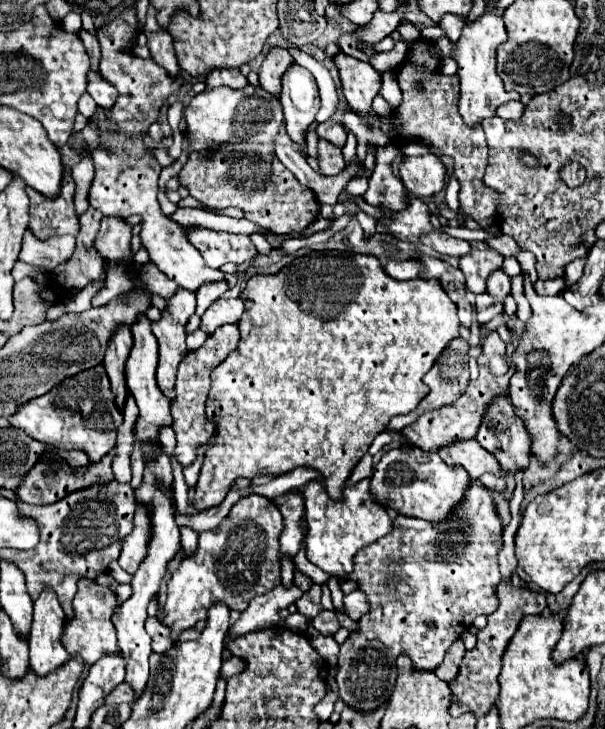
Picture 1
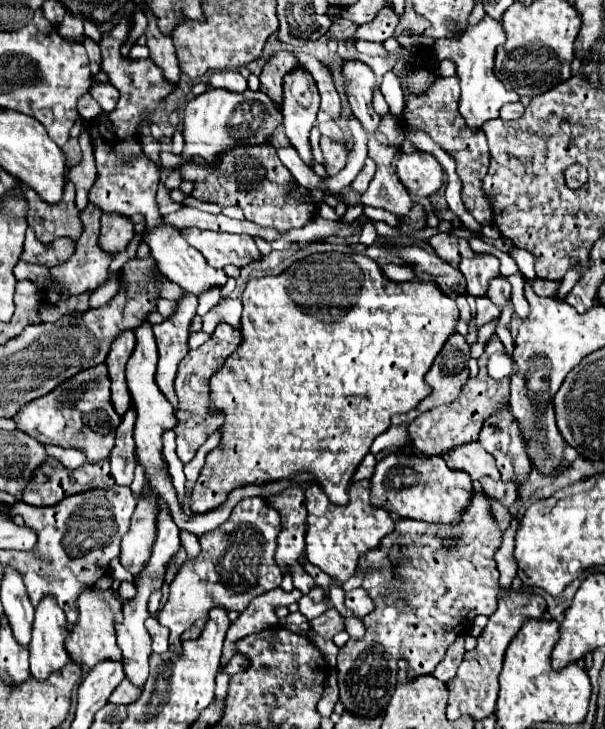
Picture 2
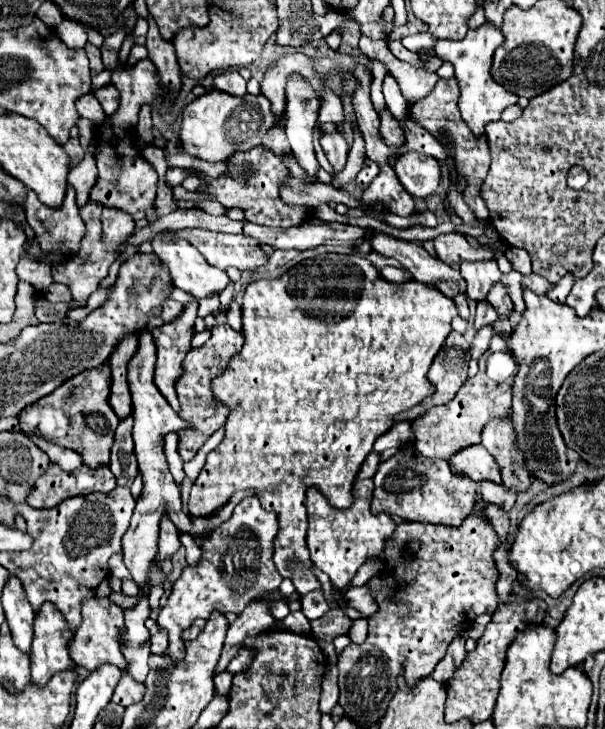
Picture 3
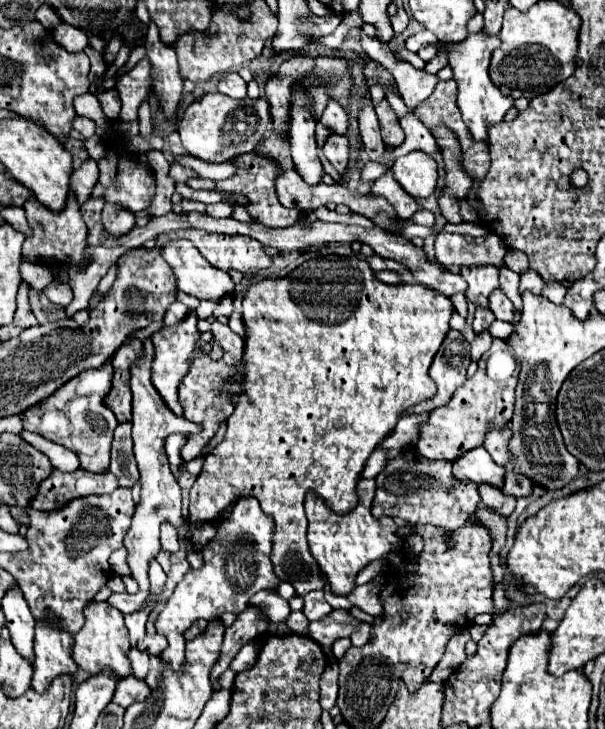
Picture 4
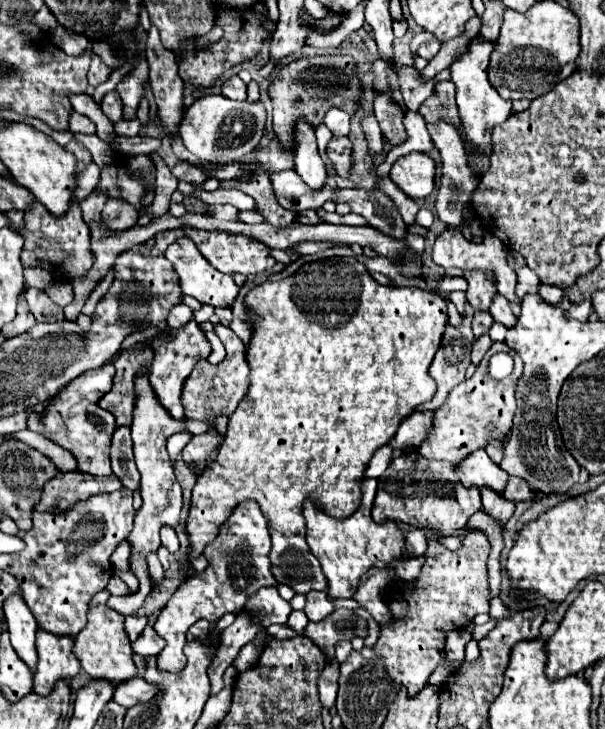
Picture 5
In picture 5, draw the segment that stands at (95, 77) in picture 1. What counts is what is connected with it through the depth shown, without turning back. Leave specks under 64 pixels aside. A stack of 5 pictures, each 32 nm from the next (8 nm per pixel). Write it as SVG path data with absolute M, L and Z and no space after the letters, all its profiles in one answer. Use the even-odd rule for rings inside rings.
M114 90L114 92L108 92L102 100L102 112L108 116L108 120L112 122L118 122L122 120L122 100L120 100L120 94Z

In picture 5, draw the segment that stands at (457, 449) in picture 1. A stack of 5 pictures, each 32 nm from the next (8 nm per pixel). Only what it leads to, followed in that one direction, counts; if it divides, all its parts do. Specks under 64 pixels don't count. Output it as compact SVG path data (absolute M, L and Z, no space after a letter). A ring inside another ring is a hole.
M486 450L470 454L462 464L456 466L456 474L466 488L492 488L494 492L504 494L508 484L508 474L488 458Z

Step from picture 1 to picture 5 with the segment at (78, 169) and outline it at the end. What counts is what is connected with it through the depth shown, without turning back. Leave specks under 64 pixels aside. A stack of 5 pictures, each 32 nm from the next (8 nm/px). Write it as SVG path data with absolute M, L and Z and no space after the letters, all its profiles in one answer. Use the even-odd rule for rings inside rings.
M94 162L88 164L84 172L78 174L80 180L78 180L78 188L76 188L76 200L84 200L88 194L94 192L94 188L96 188L96 184L100 180L98 176L100 176L100 168Z

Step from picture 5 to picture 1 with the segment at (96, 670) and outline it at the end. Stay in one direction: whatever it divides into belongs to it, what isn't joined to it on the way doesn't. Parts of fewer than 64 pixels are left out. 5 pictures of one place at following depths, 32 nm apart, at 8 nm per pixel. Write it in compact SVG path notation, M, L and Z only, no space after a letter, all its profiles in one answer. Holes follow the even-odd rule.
M80 580L78 594L74 598L74 618L66 622L66 632L62 638L62 644L70 656L82 658L84 664L92 666L100 656L104 654L120 654L116 644L116 628L112 624L112 616L118 610L116 594L110 588L98 586L90 580Z

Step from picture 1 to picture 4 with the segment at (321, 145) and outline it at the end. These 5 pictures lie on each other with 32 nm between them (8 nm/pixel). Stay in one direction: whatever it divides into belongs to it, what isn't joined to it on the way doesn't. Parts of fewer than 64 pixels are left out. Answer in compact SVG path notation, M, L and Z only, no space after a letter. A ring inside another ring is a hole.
M332 134L324 144L324 152L326 152L326 158L332 162L332 166L336 168L336 172L342 176L348 168L348 152L350 152L348 138Z

